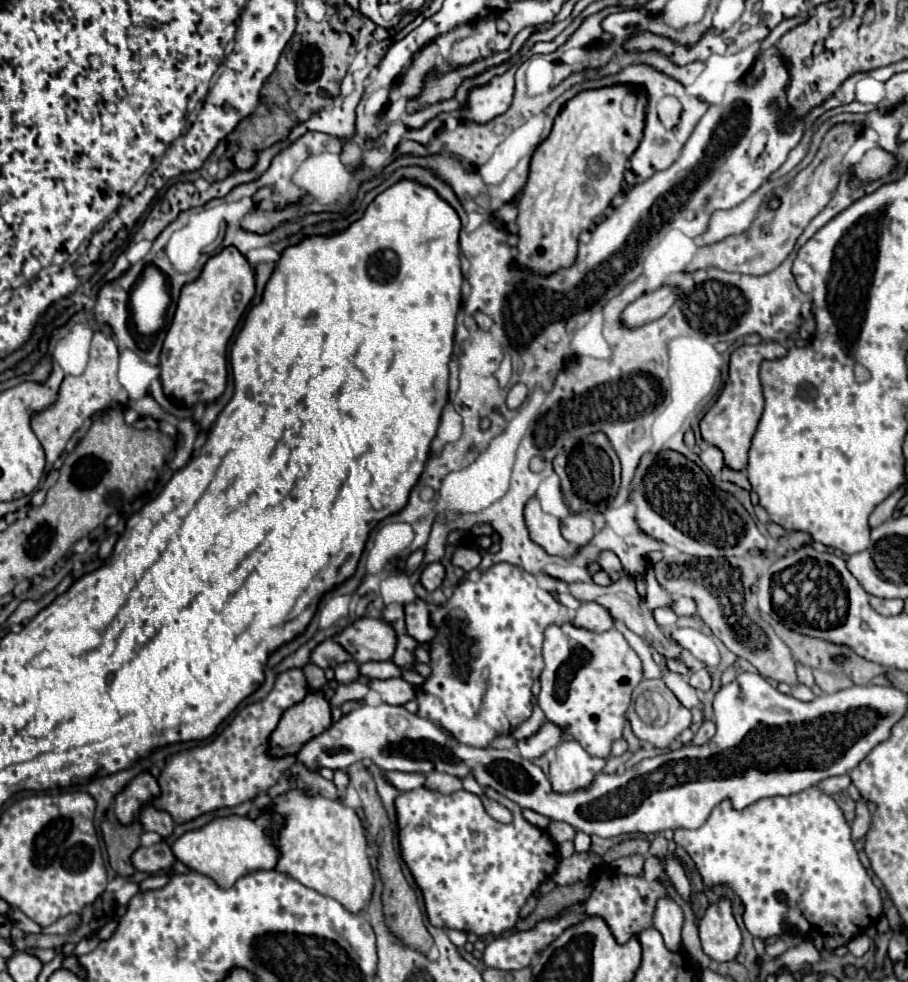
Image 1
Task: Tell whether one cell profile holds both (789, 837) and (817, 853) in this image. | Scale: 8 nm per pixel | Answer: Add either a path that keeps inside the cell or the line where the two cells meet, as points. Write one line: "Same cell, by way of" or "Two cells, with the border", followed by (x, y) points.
Same cell, by way of (800, 859)

